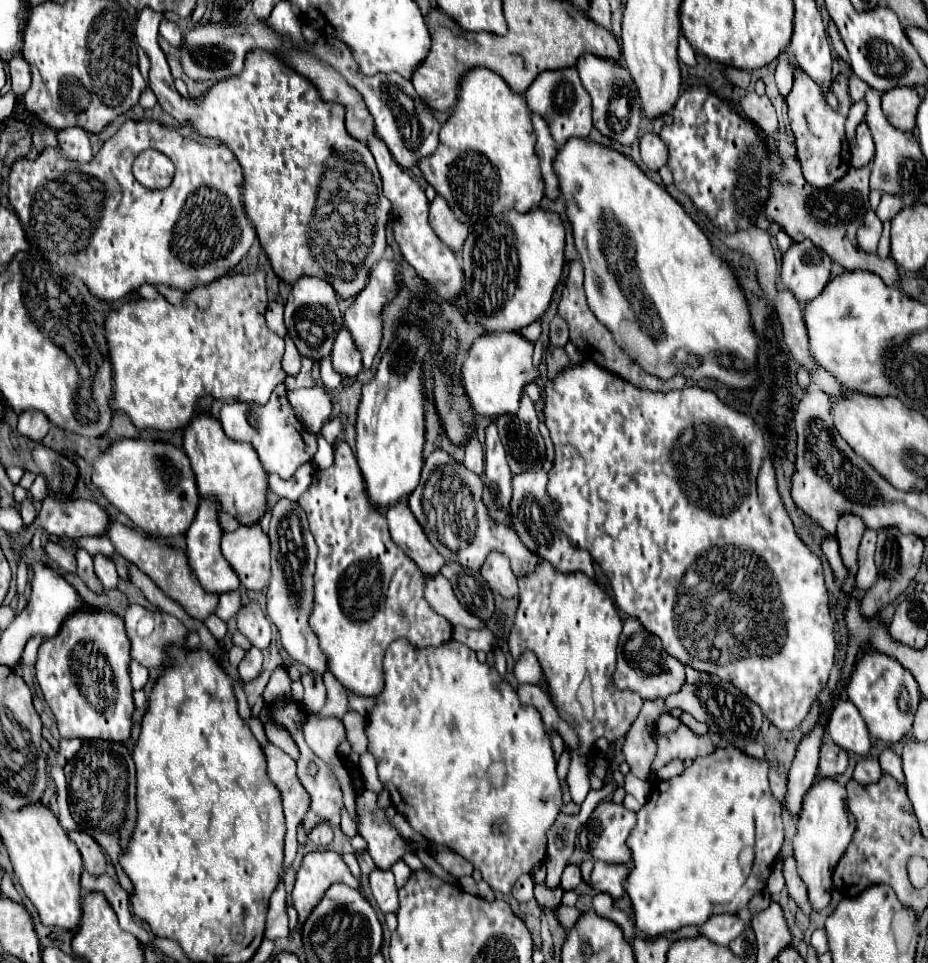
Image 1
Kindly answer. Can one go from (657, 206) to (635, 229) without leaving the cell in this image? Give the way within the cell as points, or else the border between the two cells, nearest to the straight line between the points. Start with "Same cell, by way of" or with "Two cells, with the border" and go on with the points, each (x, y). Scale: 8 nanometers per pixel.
Same cell, by way of (634, 225)

